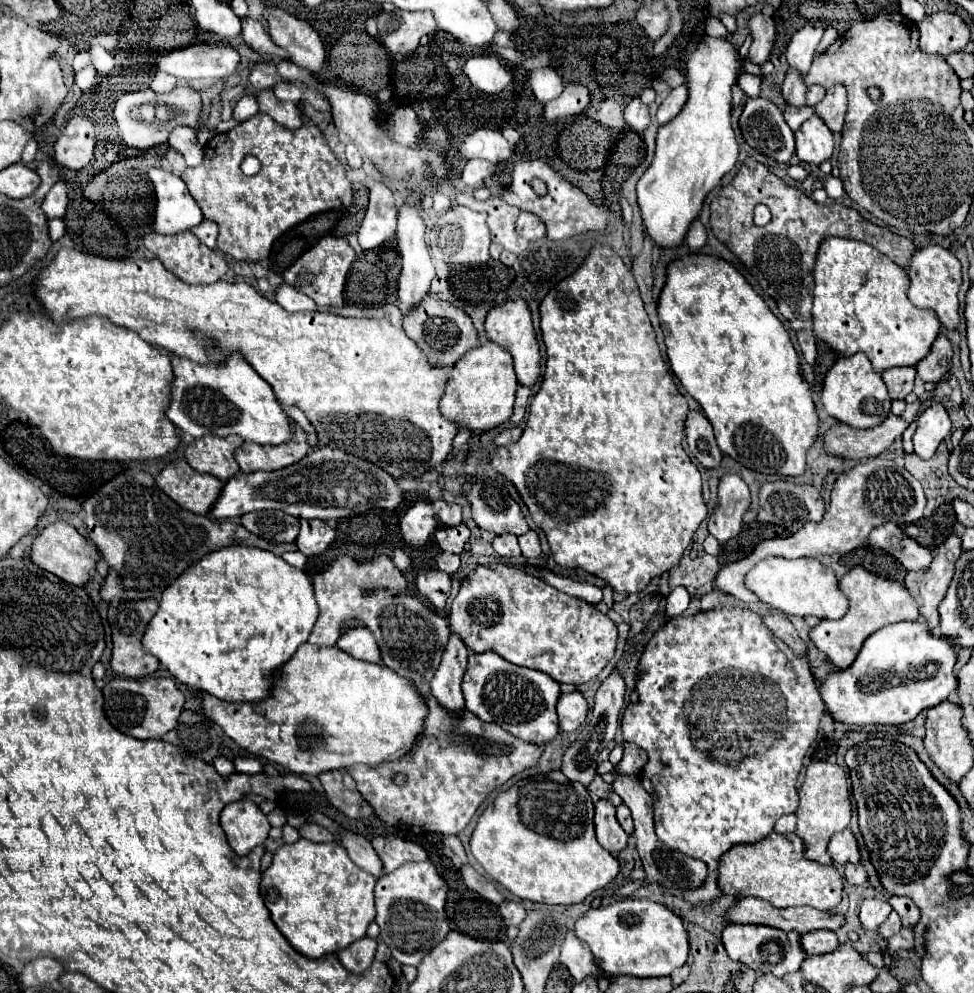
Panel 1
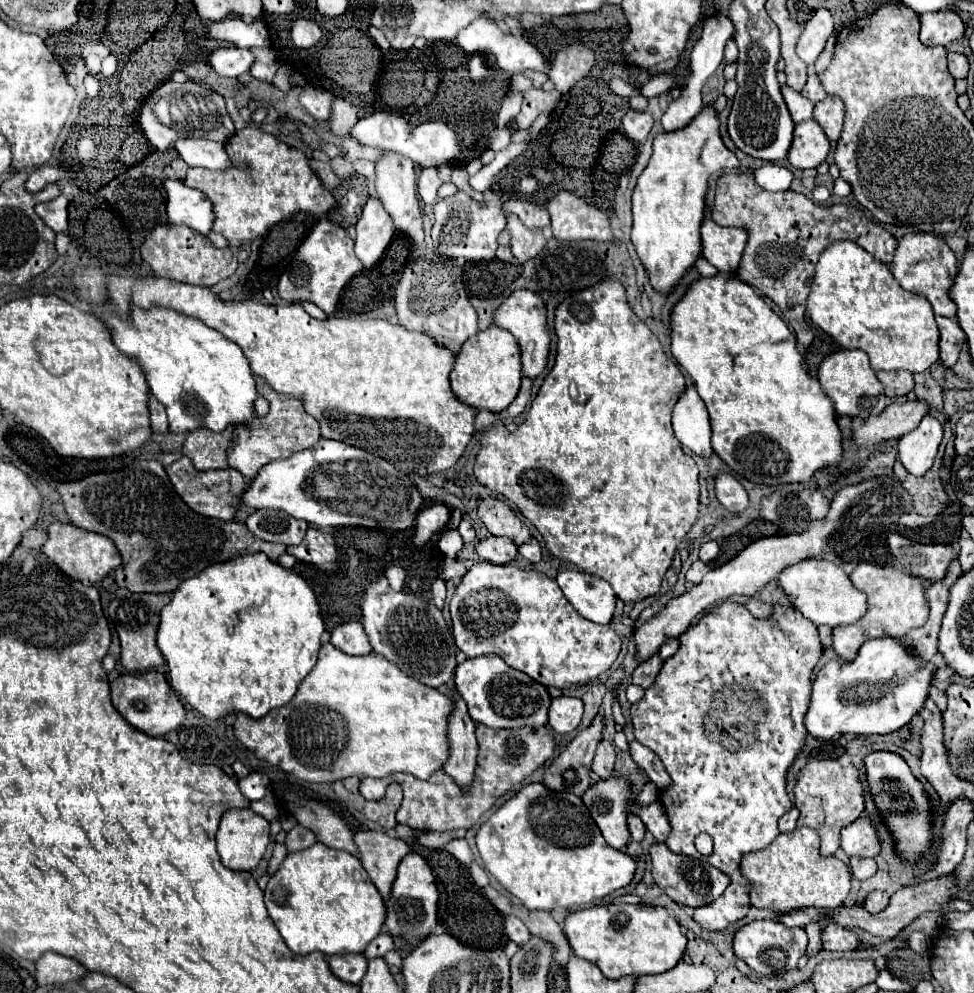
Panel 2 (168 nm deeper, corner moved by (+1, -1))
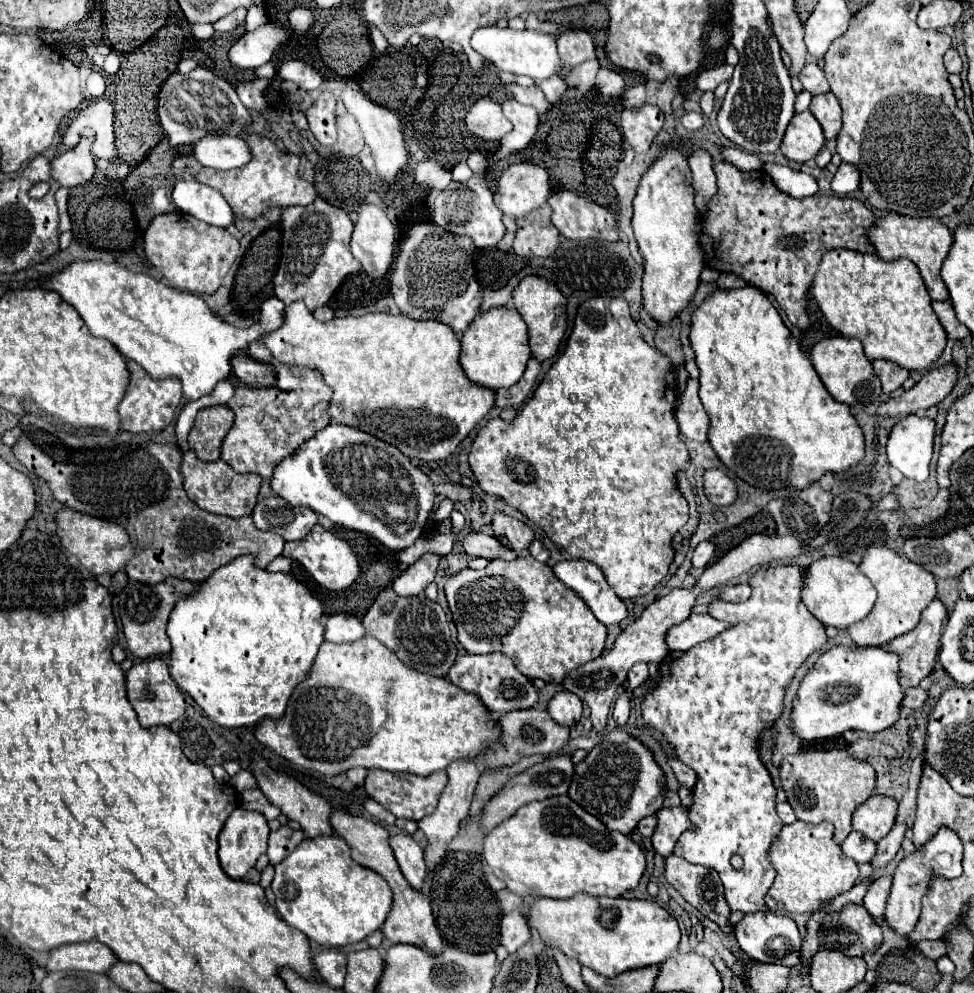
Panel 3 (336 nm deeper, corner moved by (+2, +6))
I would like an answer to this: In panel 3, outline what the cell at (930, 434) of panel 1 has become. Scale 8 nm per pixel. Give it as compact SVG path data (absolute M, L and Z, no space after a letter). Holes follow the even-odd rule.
M905 416L901 418L887 442L889 464L895 466L905 478L927 480L929 462L933 456L935 420L927 416Z

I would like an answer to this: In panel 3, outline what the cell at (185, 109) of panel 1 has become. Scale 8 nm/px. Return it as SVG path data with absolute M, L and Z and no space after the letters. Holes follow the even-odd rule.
M199 68L199 80L191 80L185 74L173 72L159 90L157 114L169 144L195 144L195 140L207 134L245 136L245 130L251 124L249 110L241 104L233 84L203 68Z

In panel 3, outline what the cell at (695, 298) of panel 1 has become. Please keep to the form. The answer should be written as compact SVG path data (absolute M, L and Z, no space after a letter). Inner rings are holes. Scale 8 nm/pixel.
M743 286L743 288L733 288L733 290L715 290L713 294L709 294L691 314L691 332L689 332L689 342L691 348L695 352L695 362L699 366L699 398L705 406L705 412L711 418L711 426L709 426L709 442L713 446L713 450L717 452L717 456L721 458L721 462L733 470L739 478L743 478L745 482L759 486L759 488L807 488L811 482L819 480L825 472L843 472L849 466L855 466L863 454L865 454L865 442L863 442L863 432L859 428L859 424L855 422L855 418L849 412L847 404L839 404L829 392L827 388L823 388L823 382L819 380L819 374L815 372L811 360L803 354L798 341L791 336L791 332L787 330L787 326L783 324L777 308L771 304L771 300L765 296L765 292L761 292L755 286Z

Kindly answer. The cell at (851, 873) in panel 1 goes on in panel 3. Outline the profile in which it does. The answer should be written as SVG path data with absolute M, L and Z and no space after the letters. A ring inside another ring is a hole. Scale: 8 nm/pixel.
M851 832L851 834L843 840L841 850L843 850L843 854L845 854L847 858L855 860L857 864L863 864L863 862L871 862L871 858L873 858L875 852L877 852L877 846L875 846L871 840L863 838L859 832Z

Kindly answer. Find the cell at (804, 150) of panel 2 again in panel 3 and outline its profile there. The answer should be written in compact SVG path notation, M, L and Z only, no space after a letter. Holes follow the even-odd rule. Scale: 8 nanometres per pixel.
M801 112L793 116L781 142L781 152L785 154L787 160L807 162L817 156L823 144L825 136L817 118L811 112Z

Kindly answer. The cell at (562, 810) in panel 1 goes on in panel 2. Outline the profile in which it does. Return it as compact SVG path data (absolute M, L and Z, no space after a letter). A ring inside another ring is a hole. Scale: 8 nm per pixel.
M542 783L526 785L512 799L508 799L480 827L476 835L476 845L482 855L484 867L498 879L498 883L508 893L518 897L528 909L580 909L594 899L602 899L612 891L626 887L636 873L636 861L624 851L612 849L604 841L600 829L596 827L594 819L590 817L578 795L548 791Z

